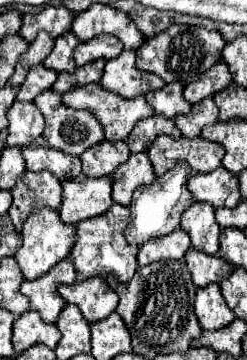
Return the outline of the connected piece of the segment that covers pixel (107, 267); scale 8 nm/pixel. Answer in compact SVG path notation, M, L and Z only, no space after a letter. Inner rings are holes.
M112 205L110 211L94 217L94 219L86 219L82 223L78 223L78 239L72 247L72 261L74 267L80 275L80 279L88 279L88 277L104 277L104 275L114 275L118 281L126 283L130 281L130 277L136 271L136 253L138 247L130 245L124 237L124 229L128 225L128 217L130 211L128 207L122 205Z

